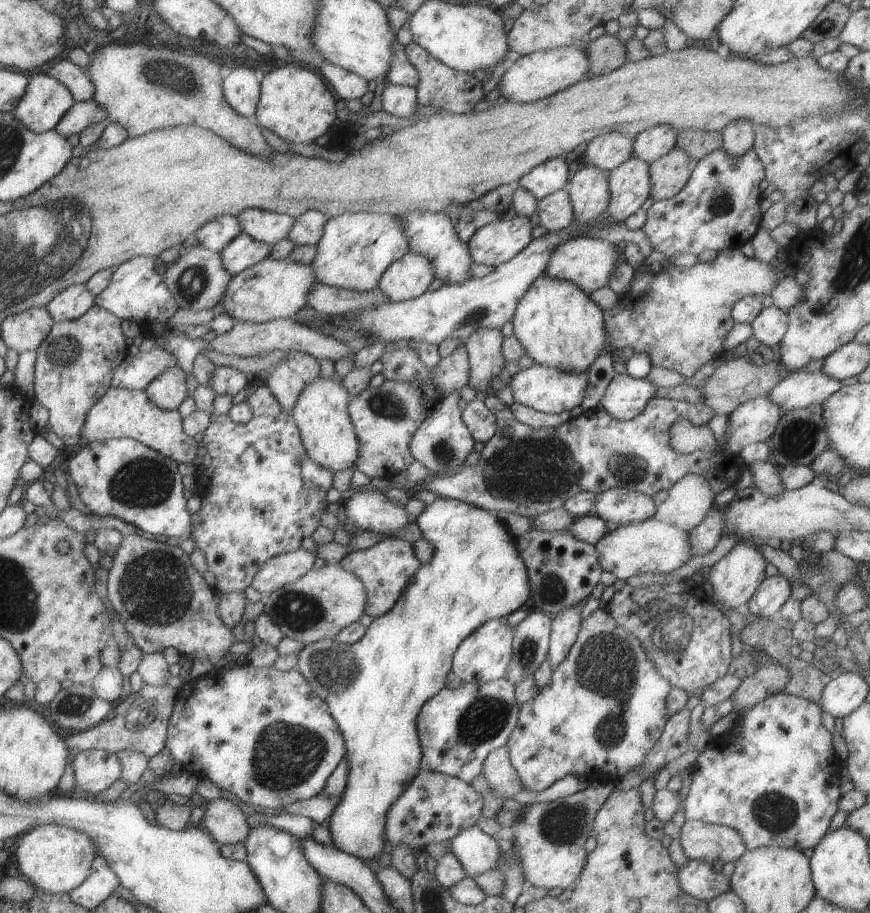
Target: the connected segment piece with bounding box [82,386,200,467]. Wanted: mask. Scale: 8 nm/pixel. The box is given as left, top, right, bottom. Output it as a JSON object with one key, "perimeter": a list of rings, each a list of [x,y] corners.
{"perimeter":[[[110,387],[88,410],[82,438],[84,442],[106,441],[114,438],[132,437],[144,446],[153,448],[183,467],[192,466],[200,443],[188,436],[183,429],[183,418],[178,410],[162,410],[147,396],[146,390]]]}

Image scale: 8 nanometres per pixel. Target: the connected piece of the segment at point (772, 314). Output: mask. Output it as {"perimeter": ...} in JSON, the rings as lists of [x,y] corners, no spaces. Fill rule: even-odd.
{"perimeter":[[[767,304],[751,325],[756,340],[771,348],[774,344],[783,342],[788,328],[788,316],[784,310]]]}

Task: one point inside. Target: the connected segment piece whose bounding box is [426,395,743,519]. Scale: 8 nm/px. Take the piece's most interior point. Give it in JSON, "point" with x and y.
{"point":[528,471]}

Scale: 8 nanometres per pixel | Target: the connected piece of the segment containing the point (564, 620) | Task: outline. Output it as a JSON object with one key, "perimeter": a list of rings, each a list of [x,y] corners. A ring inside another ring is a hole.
{"perimeter":[[[582,603],[558,612],[552,621],[548,660],[553,670],[556,670],[568,656],[570,648],[578,638],[582,626]]]}

